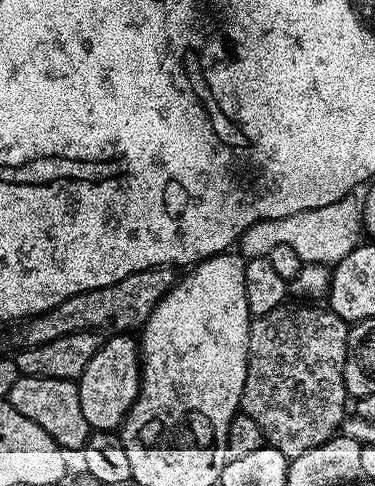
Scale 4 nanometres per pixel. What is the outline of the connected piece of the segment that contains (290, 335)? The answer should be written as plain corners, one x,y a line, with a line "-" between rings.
285,302
281,304
280,307
270,310
270,314
262,314
252,320
252,329
248,332
246,382
244,383
242,394
240,395
240,408
258,424
263,432
265,443
276,450
280,450
289,460
330,440
339,431
340,425
346,418
344,407
347,406
348,400
350,404
350,394
346,390
346,382
344,381
344,363
346,362
346,350
348,349
349,321
343,320
338,314
334,314
331,308
327,306
315,308
317,305
312,302
300,302
304,304
292,303
293,302

